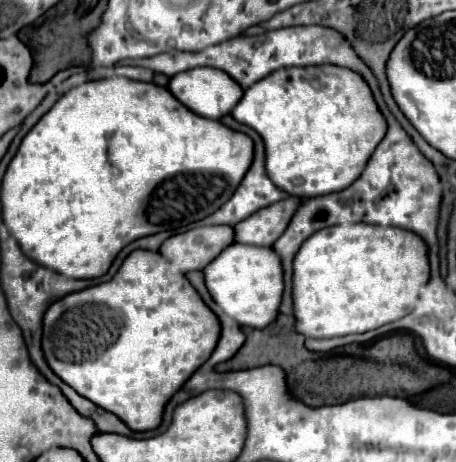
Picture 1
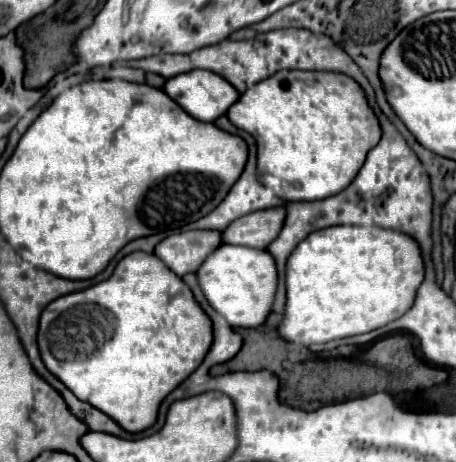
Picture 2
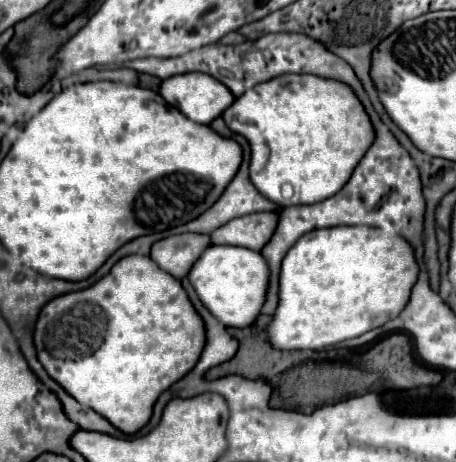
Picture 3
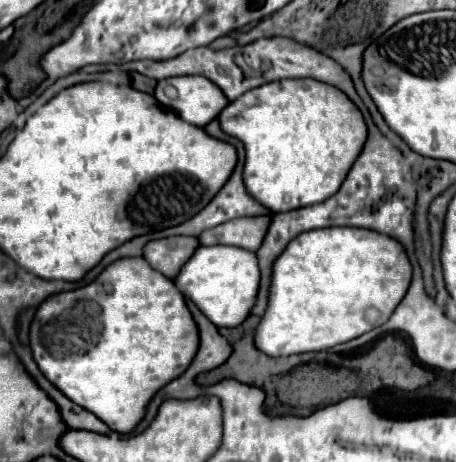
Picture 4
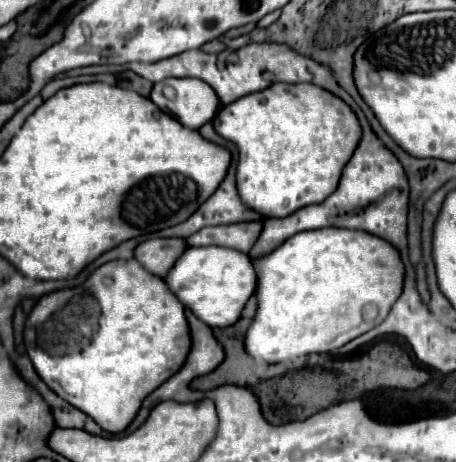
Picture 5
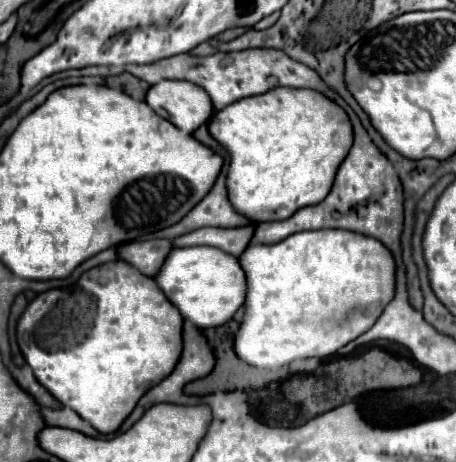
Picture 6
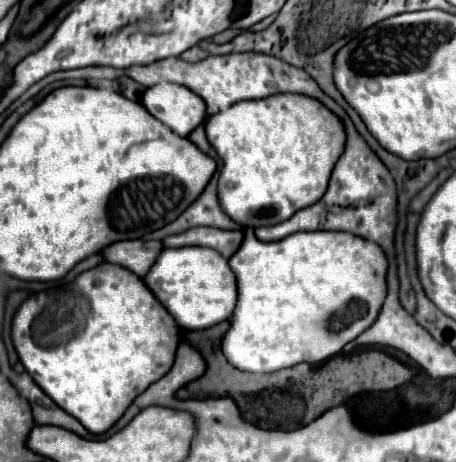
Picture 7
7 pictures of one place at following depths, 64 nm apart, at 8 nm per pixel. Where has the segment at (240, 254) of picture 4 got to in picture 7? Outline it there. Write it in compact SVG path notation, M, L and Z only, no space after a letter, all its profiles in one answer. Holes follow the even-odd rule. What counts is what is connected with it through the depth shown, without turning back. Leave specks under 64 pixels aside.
M210 248L162 250L144 282L186 330L200 330L220 324L232 316L232 308L236 306L236 276L232 276L228 260Z

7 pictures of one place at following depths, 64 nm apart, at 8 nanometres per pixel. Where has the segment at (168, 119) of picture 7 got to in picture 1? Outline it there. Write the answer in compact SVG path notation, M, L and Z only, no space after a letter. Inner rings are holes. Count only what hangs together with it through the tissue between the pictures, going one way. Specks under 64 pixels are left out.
M194 68L192 72L180 72L180 76L174 76L170 80L168 88L192 112L196 112L204 118L212 118L212 120L220 120L222 116L230 114L232 108L240 102L242 94L244 94L244 90L236 84L236 80L232 80L228 74L224 74L216 68Z

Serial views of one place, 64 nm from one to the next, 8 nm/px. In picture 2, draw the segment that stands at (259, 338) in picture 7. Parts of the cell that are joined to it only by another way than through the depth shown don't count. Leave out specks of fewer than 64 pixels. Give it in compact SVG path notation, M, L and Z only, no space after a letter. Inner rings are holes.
M330 226L312 232L288 258L288 302L280 334L288 342L324 344L366 334L400 318L424 280L424 260L412 236L378 226Z

